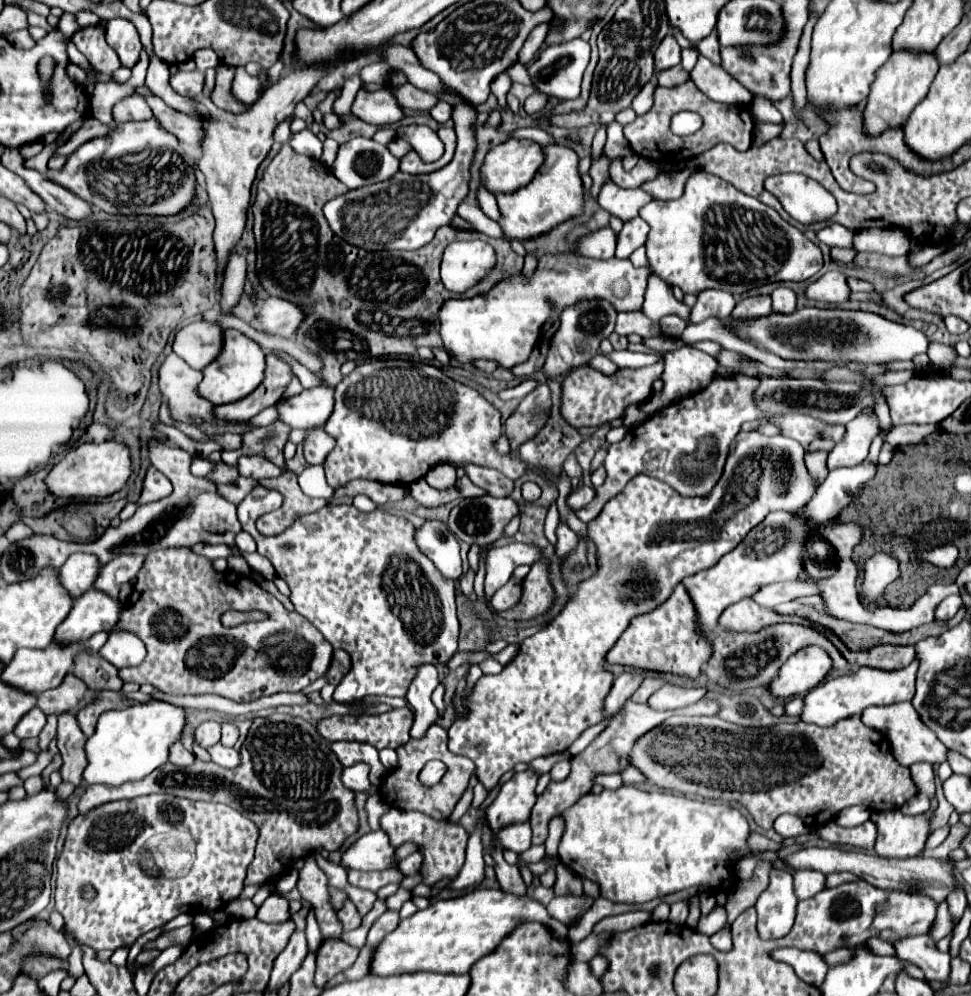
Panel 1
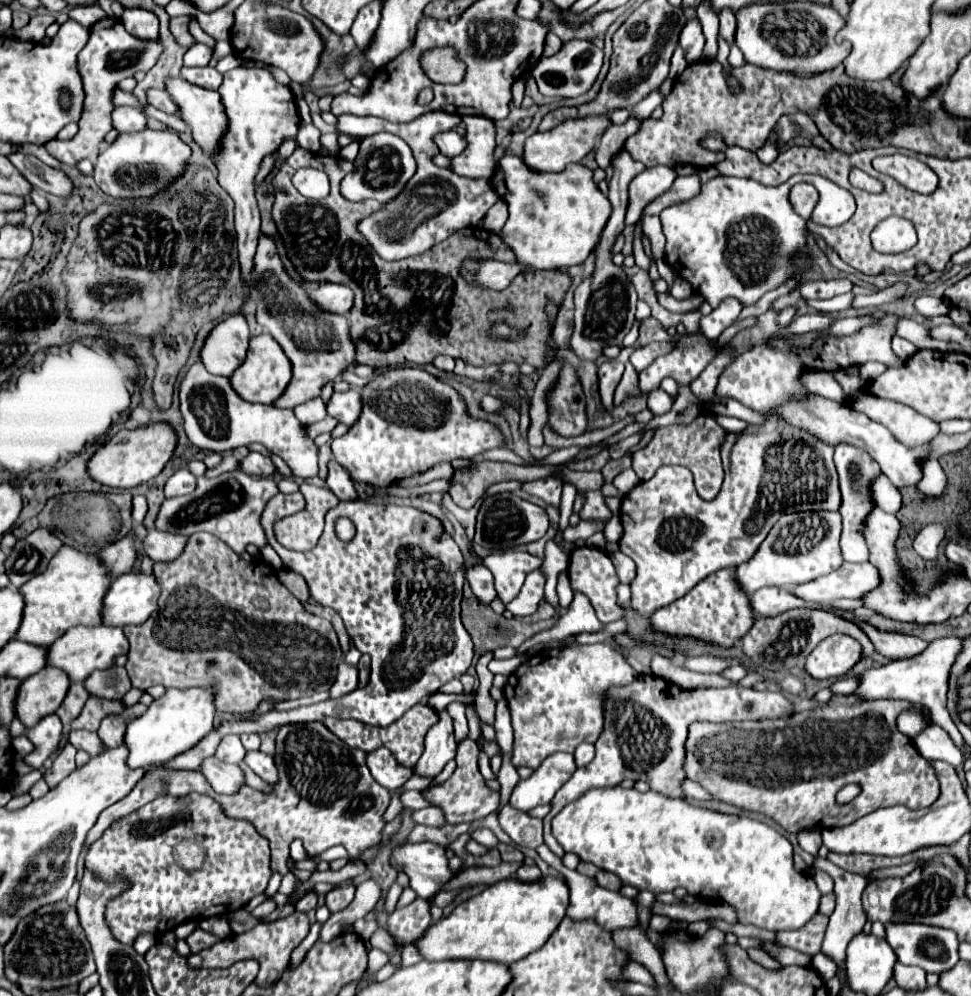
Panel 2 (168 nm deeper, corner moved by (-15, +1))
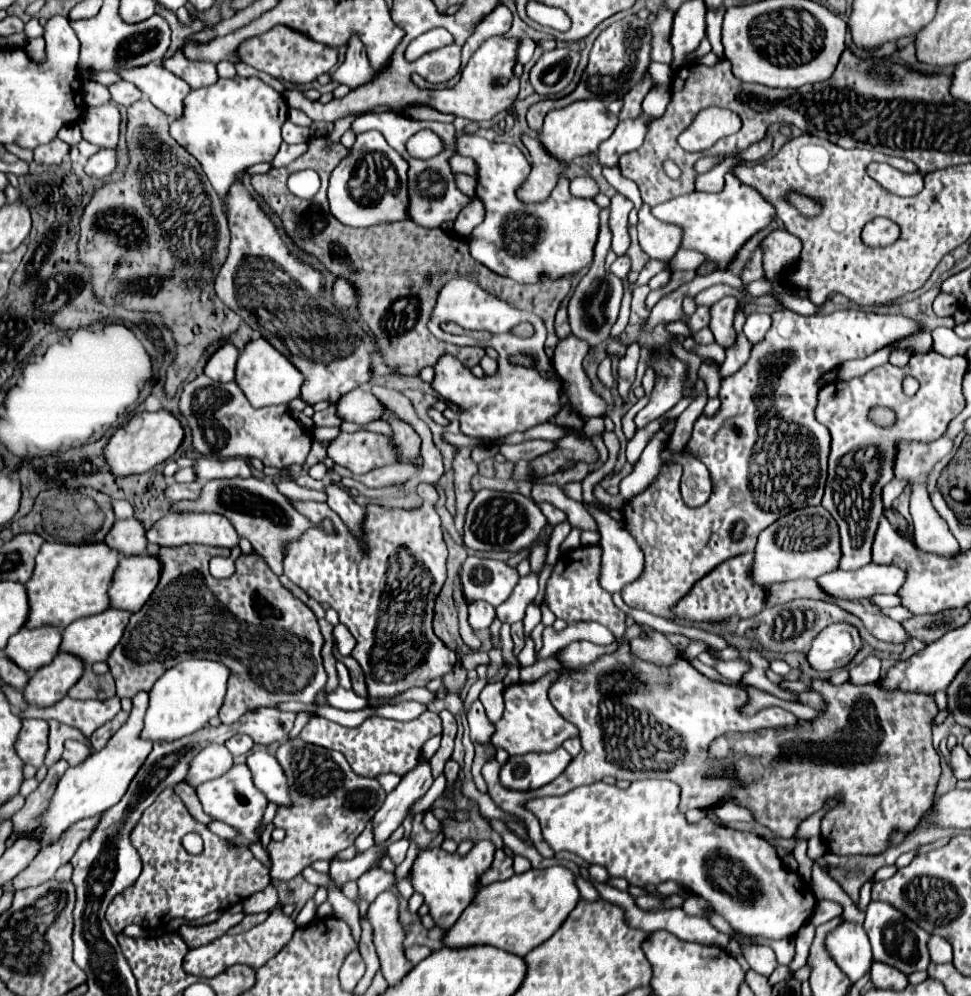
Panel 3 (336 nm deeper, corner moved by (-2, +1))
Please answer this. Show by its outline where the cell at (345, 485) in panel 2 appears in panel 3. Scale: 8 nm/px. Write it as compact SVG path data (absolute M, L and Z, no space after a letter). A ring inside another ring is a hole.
M328 482L324 488L326 496L328 496L328 506L350 526L352 534L362 534L362 506L358 506L352 496L348 494L348 490L344 490L340 484Z

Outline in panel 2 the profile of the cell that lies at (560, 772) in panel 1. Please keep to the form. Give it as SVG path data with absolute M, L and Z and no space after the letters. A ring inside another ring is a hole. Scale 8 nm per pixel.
M579 744L575 750L575 762L577 766L587 766L595 756L595 746L593 744Z

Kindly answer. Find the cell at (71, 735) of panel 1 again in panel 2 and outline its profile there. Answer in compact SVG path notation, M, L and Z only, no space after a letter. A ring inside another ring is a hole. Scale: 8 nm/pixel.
M73 730L69 735L69 742L77 750L85 750L91 756L97 756L101 752L101 740L97 734L87 732L87 730Z

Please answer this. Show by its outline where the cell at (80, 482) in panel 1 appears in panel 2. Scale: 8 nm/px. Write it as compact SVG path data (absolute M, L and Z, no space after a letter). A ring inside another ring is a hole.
M151 422L135 430L117 432L105 446L101 446L95 452L87 468L91 478L99 480L101 484L113 488L133 488L155 478L165 468L165 464L173 458L175 448L177 448L177 434L173 426L167 422Z

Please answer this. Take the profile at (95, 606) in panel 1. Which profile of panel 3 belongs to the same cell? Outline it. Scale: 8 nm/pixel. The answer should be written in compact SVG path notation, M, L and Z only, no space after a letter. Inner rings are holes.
M122 556L112 584L108 588L110 608L138 612L160 578L160 562L156 556Z

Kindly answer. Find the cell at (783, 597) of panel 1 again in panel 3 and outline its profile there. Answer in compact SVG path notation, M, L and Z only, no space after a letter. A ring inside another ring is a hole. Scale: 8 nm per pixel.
M866 564L854 572L832 570L818 578L818 586L836 600L858 600L874 594L896 594L904 582L904 570L894 566Z

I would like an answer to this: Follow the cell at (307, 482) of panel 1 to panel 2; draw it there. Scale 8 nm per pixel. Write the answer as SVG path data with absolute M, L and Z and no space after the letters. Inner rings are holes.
M201 362L193 364L181 382L181 414L185 418L185 432L189 440L211 452L227 452L239 446L249 446L253 442L263 444L267 450L277 454L299 478L317 476L317 454L319 446L307 436L303 424L295 418L293 410L283 410L277 406L251 404L239 394L235 394L229 378L215 376L205 370Z

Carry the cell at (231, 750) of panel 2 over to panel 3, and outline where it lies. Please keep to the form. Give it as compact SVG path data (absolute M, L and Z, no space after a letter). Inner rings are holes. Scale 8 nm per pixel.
M210 744L206 746L190 764L190 772L186 782L194 788L206 780L222 776L234 764L234 756L226 750L224 744Z

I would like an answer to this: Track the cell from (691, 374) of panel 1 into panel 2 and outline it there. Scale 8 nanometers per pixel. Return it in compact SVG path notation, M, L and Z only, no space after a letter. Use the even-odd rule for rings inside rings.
M651 392L647 404L649 404L649 408L651 408L657 416L661 416L661 414L667 414L667 412L671 410L673 398L671 398L667 392Z

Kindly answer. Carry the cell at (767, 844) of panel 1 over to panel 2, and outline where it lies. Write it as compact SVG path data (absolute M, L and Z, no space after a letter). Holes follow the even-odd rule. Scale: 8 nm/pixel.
M819 856L815 860L815 868L825 870L833 878L833 882L835 882L835 896L837 896L837 908L835 908L835 912L829 918L829 926L825 930L825 940L821 944L821 952L837 964L837 970L845 972L845 948L851 942L851 938L857 936L863 930L863 926L867 922L865 910L861 906L861 894L863 894L863 890L867 886L867 878L863 878L859 874L851 874L851 872L847 872L843 868L831 864L829 860L819 858Z

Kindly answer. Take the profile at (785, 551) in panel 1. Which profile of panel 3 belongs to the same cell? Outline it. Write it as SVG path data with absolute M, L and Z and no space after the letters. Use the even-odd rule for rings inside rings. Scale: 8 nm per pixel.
M808 506L778 518L760 532L750 576L762 586L796 578L818 578L830 570L836 570L838 558L838 526L834 518L822 506Z

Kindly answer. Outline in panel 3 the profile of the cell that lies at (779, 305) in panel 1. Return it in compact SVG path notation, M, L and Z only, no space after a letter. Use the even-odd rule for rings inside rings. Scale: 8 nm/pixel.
M754 312L746 318L746 324L744 324L744 334L750 342L760 342L766 334L770 326L770 314L764 314L764 312ZM766 318L766 320L764 320Z

